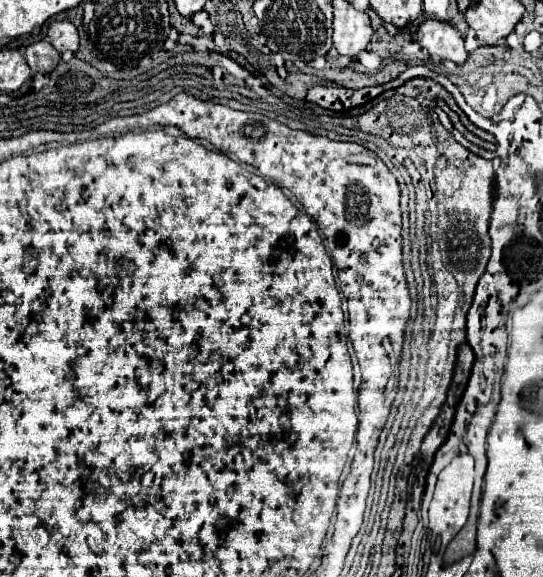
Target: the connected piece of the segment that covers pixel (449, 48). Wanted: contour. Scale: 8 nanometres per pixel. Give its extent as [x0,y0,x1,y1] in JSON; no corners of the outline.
[417,20,467,66]

